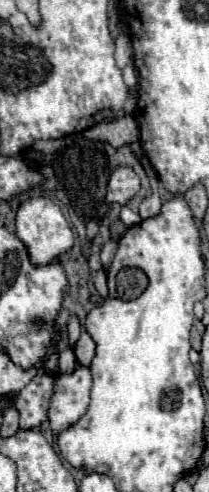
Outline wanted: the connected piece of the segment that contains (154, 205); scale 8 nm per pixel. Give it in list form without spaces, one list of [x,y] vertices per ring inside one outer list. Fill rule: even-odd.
[[[150,172],[148,177],[151,179],[150,186],[152,188],[152,194],[150,197],[145,198],[139,206],[139,215],[142,220],[146,220],[146,218],[159,214],[162,205],[162,201],[157,189],[159,186],[157,176],[154,174],[154,172]]]

